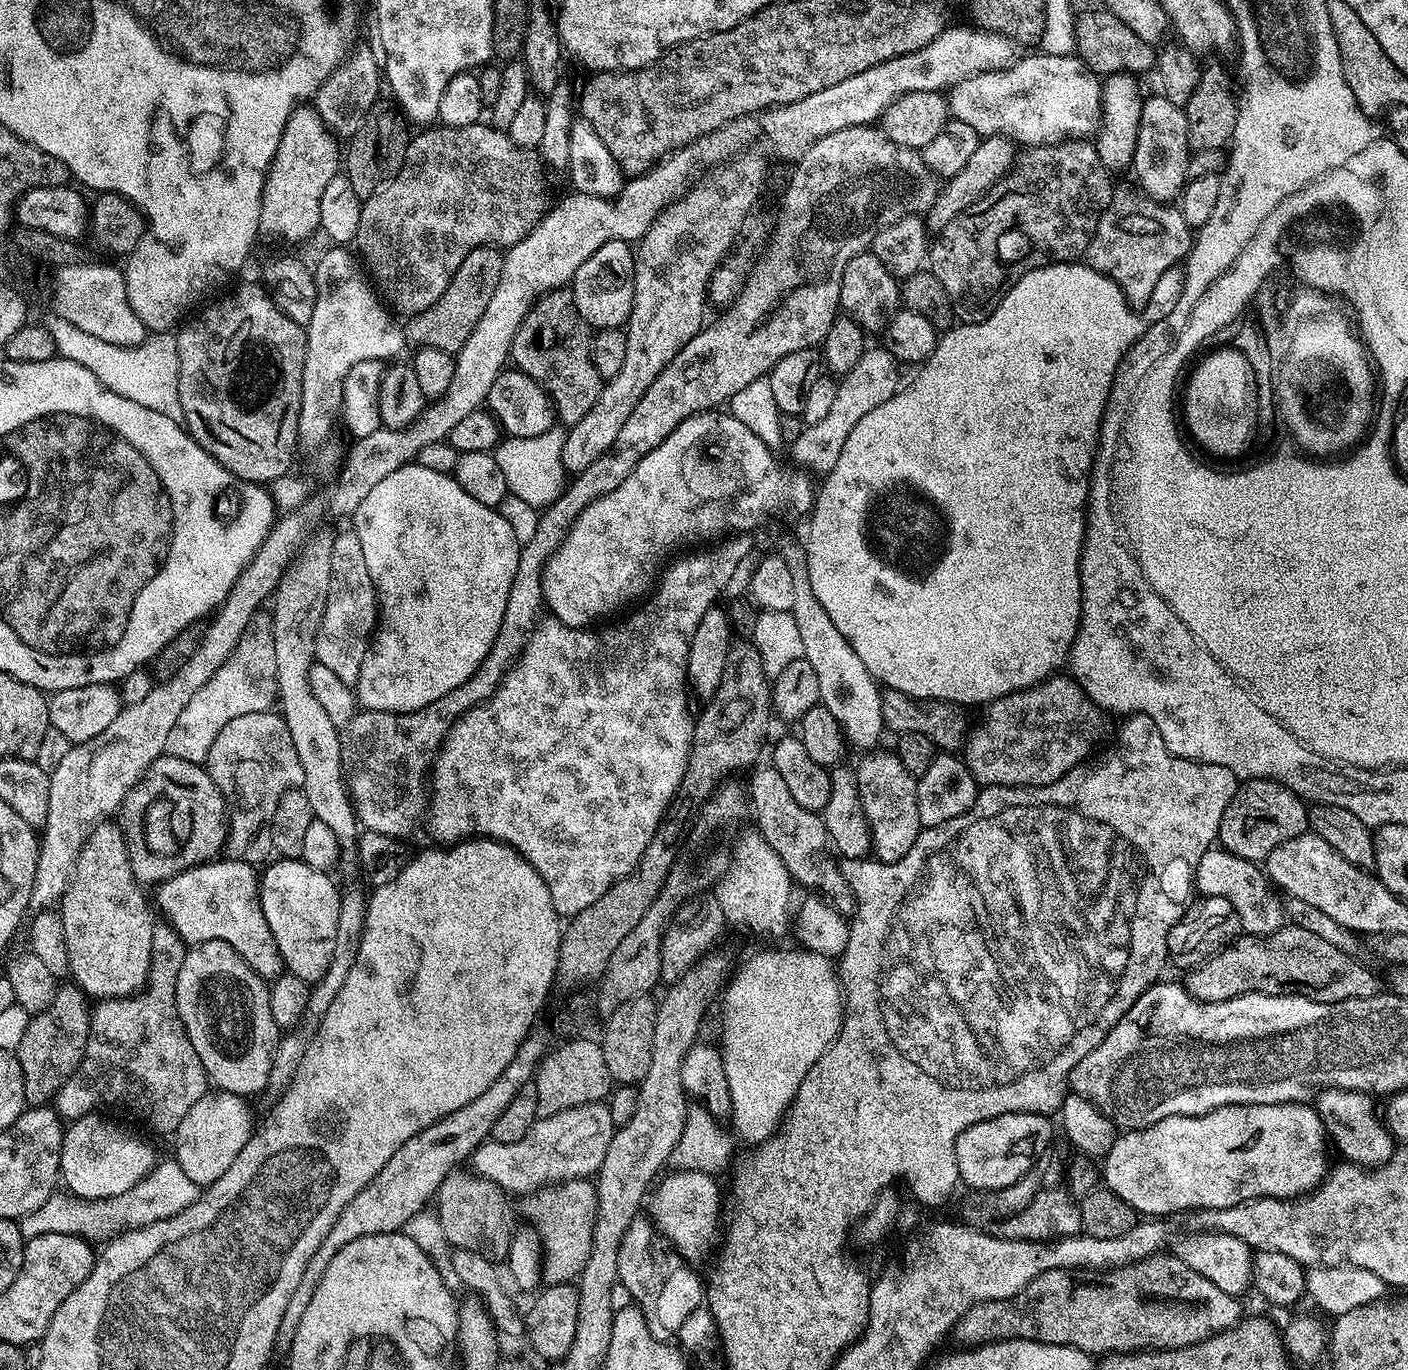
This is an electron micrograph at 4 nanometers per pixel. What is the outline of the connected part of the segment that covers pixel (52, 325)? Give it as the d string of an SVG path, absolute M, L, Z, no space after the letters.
M55 314L49 317L46 327L54 338L57 353L63 359L86 366L86 370L90 370L90 374L94 374L94 378L98 378L98 382L114 394L122 394L122 398L130 398L146 406L146 410L158 410L158 414L166 414L166 418L183 421L184 411L178 394L178 346L175 335L156 334L131 346L111 344L102 338L94 338L94 334L88 334L86 330L80 330L66 318Z

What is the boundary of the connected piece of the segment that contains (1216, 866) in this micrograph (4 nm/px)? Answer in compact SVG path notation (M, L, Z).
M1213 846L1206 854L1202 854L1202 862L1196 867L1194 888L1201 897L1213 896L1226 898L1240 919L1240 927L1250 936L1269 936L1285 927L1284 906L1279 896L1272 896L1273 885L1270 883L1265 869L1259 863L1238 858L1225 848Z

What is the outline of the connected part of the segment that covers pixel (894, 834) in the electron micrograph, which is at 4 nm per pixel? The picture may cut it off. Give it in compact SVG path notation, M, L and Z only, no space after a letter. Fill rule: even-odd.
M872 750L861 755L864 757L861 758L860 765L855 765L854 771L858 778L864 813L872 827L872 852L875 859L889 864L898 862L898 858L902 858L906 850L914 846L922 830L918 818L917 777L910 774L910 770L902 764L895 751L878 751Z

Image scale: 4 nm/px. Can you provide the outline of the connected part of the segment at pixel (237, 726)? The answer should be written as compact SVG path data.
M267 710L231 719L222 730L218 731L218 736L210 746L206 767L224 799L227 855L253 866L263 865L274 852L272 823L274 810L278 810L278 798L282 798L286 790L294 790L304 783L302 762L298 759L298 750L294 750L294 738L290 738L290 730L286 730L283 716L279 711Z

